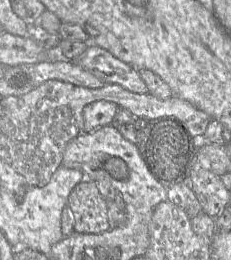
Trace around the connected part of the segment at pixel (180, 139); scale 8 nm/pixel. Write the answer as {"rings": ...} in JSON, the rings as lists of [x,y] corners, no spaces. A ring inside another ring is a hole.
{"rings":[[[135,118],[137,147],[154,178],[167,190],[190,177],[193,164],[197,161],[199,147],[206,144],[204,134],[191,137],[178,121],[170,118]]]}

